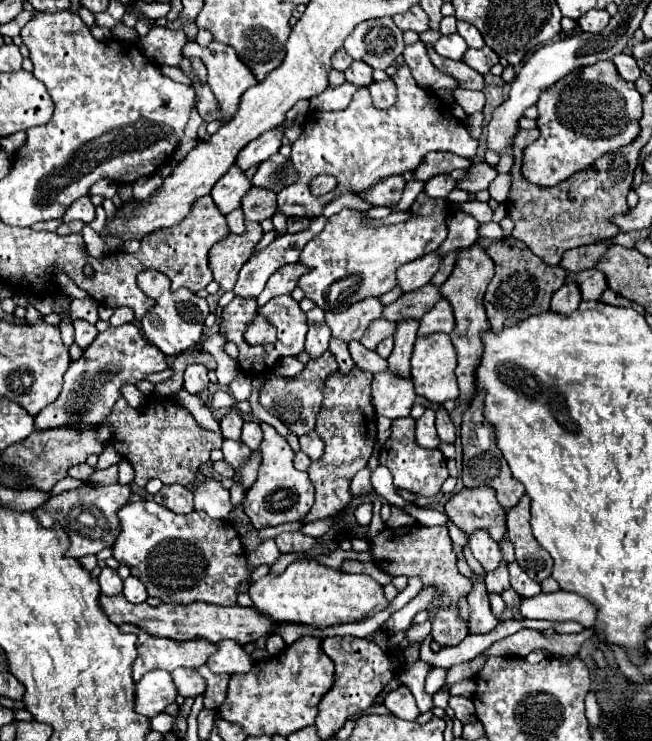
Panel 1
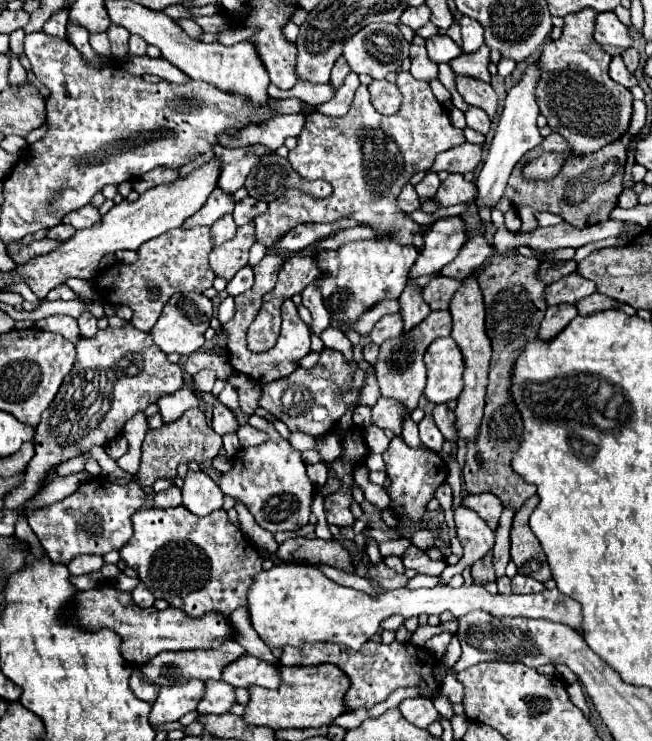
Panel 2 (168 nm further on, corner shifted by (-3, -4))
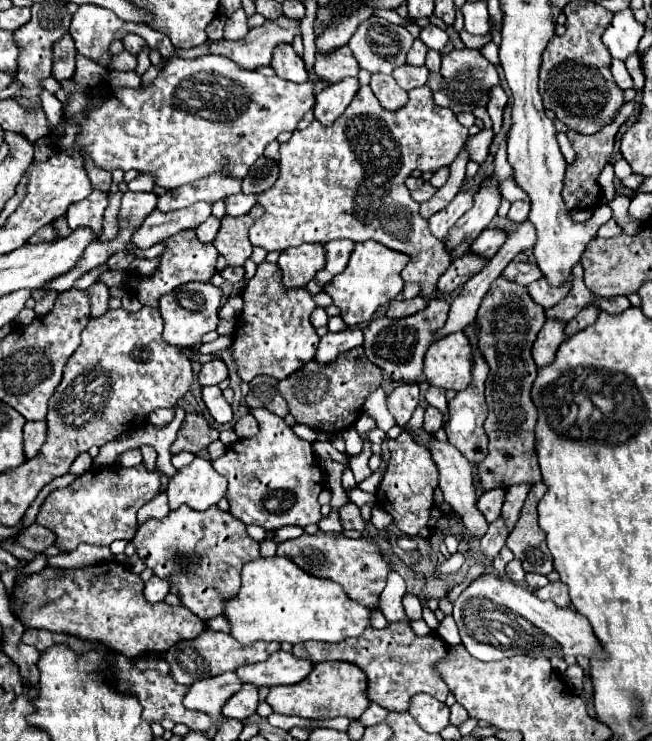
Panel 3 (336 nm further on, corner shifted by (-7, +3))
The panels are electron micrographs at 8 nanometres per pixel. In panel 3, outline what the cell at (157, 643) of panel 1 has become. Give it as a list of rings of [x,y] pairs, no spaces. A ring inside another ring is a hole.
[[[207,629],[205,633],[201,633],[197,639],[191,641],[181,641],[175,647],[171,647],[167,653],[163,653],[163,659],[169,663],[169,673],[171,677],[181,683],[181,685],[191,685],[197,679],[203,677],[213,677],[213,675],[221,675],[227,671],[235,671],[241,665],[247,663],[257,663],[257,661],[265,661],[267,655],[271,655],[269,643],[255,643],[255,645],[239,645],[235,641],[235,637],[231,637],[229,633],[221,633],[221,631],[211,631]]]

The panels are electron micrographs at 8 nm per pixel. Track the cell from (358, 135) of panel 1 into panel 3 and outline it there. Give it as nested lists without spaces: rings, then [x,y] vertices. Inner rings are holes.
[[[365,85],[355,93],[347,111],[333,125],[313,121],[307,129],[295,129],[293,137],[281,145],[281,175],[271,189],[257,195],[257,203],[265,209],[265,213],[249,229],[249,239],[253,245],[259,245],[267,251],[283,251],[303,243],[327,243],[333,239],[373,239],[389,249],[409,255],[409,265],[401,271],[401,277],[403,281],[419,283],[419,295],[429,301],[437,289],[437,279],[449,267],[451,257],[445,245],[429,231],[427,221],[419,215],[419,203],[411,199],[409,189],[405,187],[405,179],[413,171],[425,173],[451,165],[463,149],[467,137],[469,129],[457,121],[451,109],[435,105],[427,85],[411,89],[409,103],[393,113],[383,109],[379,101],[375,101],[371,87]]]

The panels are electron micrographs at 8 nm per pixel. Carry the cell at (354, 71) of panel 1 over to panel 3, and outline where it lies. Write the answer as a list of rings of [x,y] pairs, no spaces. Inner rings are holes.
[[[347,77],[335,85],[329,85],[317,95],[317,101],[313,105],[315,119],[319,119],[323,125],[331,125],[337,117],[343,115],[343,111],[349,107],[353,95],[359,89],[357,77]]]

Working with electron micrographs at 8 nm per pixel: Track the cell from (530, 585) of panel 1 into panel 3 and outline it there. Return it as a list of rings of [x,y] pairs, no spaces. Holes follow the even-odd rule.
[[[527,573],[527,575],[525,575],[525,581],[523,581],[523,585],[525,585],[527,589],[531,589],[531,591],[535,591],[535,589],[539,589],[539,587],[547,585],[547,583],[549,583],[549,581],[547,581],[547,577],[537,575],[537,573]]]

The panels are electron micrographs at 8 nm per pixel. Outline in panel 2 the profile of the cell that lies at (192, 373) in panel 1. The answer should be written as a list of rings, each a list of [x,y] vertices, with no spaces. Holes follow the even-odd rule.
[[[201,370],[199,374],[193,376],[193,384],[199,392],[211,392],[215,380],[217,380],[217,376],[215,376],[213,370]]]

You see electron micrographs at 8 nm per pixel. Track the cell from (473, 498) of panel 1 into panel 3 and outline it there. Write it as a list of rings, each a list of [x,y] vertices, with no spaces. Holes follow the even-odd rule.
[[[491,489],[491,491],[485,491],[485,493],[479,497],[477,507],[479,507],[481,513],[485,515],[485,519],[487,519],[489,523],[493,523],[493,521],[501,515],[503,501],[505,501],[505,491],[503,491],[503,489]]]

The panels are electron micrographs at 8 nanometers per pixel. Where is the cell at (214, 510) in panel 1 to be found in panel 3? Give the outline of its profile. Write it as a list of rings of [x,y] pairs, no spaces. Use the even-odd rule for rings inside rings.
[[[195,457],[191,465],[177,471],[167,485],[169,507],[177,509],[183,503],[195,511],[205,511],[217,505],[227,493],[227,479],[221,477],[211,461]]]

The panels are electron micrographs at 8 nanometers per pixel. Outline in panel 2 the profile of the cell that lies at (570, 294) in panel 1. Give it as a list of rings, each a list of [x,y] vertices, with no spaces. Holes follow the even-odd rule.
[[[559,304],[559,308],[547,308],[539,328],[539,338],[553,340],[575,316],[577,316],[577,308],[573,304]]]

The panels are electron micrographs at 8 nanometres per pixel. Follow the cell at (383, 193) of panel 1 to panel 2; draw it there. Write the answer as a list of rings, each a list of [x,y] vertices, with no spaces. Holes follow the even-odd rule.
[[[411,184],[403,186],[403,190],[401,190],[401,194],[399,194],[399,208],[409,214],[409,212],[417,210],[419,206],[421,206],[421,200],[419,200],[417,192],[413,190],[413,186],[411,186]]]

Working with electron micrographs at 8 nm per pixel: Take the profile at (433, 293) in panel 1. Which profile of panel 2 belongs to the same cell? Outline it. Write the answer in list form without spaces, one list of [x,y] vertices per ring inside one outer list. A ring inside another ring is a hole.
[[[437,276],[423,288],[423,298],[431,306],[431,310],[445,310],[449,308],[449,300],[459,290],[459,286],[461,282],[455,278]]]

